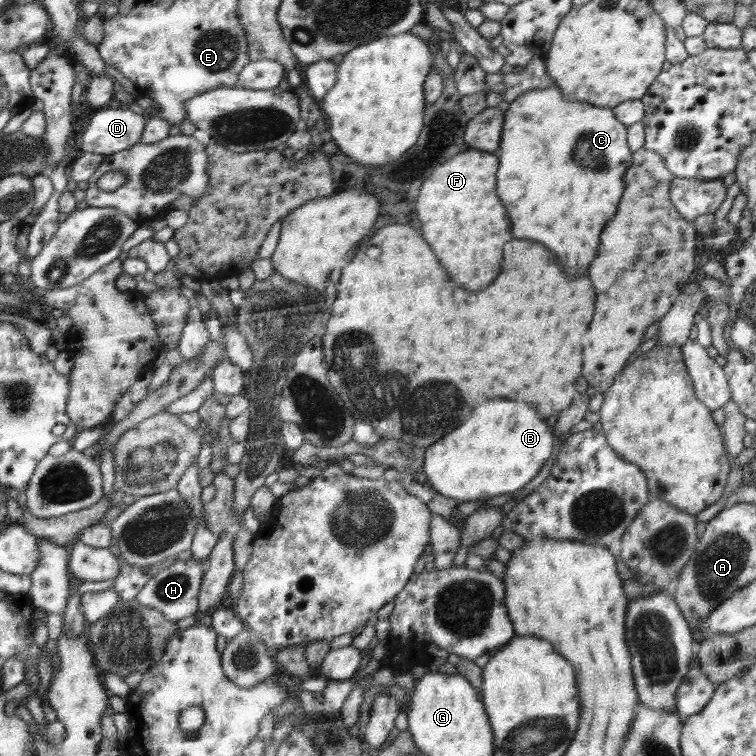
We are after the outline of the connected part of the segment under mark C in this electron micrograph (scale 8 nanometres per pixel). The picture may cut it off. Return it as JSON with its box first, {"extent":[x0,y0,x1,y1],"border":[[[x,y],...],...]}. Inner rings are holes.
{"extent":[496,86,633,276],"border":[[[556,86],[523,92],[509,103],[508,109],[505,111],[502,142],[497,151],[500,160],[504,160],[504,164],[500,164],[500,168],[498,168],[498,186],[496,186],[498,198],[504,204],[504,208],[508,212],[512,212],[512,220],[516,220],[516,228],[512,228],[512,232],[516,232],[516,238],[538,240],[538,242],[546,244],[548,248],[552,248],[552,252],[556,252],[556,256],[560,256],[560,264],[564,264],[564,270],[570,276],[582,274],[588,270],[588,264],[594,260],[596,252],[598,252],[600,234],[602,234],[604,226],[615,219],[618,203],[625,189],[624,173],[632,164],[633,152],[627,144],[627,131],[627,125],[615,116],[612,109],[599,107],[588,102],[568,100],[563,96],[560,88]]]}

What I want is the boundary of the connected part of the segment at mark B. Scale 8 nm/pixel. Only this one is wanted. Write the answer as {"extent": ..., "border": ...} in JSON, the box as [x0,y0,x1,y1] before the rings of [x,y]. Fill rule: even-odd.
{"extent":[424,400,554,502],"border":[[[488,400],[456,432],[425,447],[424,474],[436,493],[459,502],[514,493],[526,486],[554,450],[552,428],[528,402]]]}

